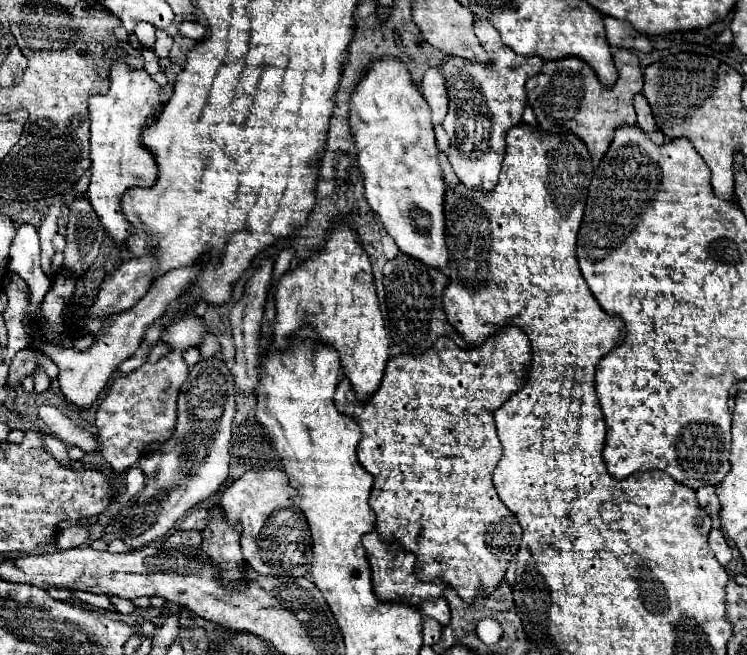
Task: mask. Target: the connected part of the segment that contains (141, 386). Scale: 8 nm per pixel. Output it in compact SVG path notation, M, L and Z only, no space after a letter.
M193 311L183 313L163 331L163 341L173 347L171 353L155 365L147 363L129 375L119 375L111 385L95 415L95 425L99 429L97 439L103 447L101 453L115 473L113 483L117 483L117 477L125 473L125 469L149 453L151 443L163 443L171 437L171 431L175 429L175 399L189 375L189 367L183 361L183 351L187 347L195 347L203 335L205 327L201 319Z

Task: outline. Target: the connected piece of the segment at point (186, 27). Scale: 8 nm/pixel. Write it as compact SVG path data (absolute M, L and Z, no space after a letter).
M181 21L179 23L179 33L187 39L193 41L203 41L207 37L207 27L201 25L199 21Z

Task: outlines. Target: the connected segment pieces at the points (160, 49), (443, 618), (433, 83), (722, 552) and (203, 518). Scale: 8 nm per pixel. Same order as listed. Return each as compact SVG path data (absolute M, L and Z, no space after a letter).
M157 35L157 43L155 43L155 55L157 57L167 57L173 45L173 37L171 35Z
M435 599L435 601L427 601L427 603L423 603L423 611L421 611L421 613L427 615L427 617L437 619L443 627L449 625L449 621L451 621L449 605L447 605L445 599Z
M439 67L425 71L425 77L421 81L421 93L431 107L433 123L443 123L449 109L449 97L447 97L447 87L445 87L445 75Z
M719 527L711 529L711 533L709 533L709 547L713 549L713 553L715 553L715 557L719 559L721 565L727 565L731 561L731 547L727 545L727 541L725 541L725 537L723 537Z
M193 509L185 519L179 521L179 531L203 531L207 527L207 509Z

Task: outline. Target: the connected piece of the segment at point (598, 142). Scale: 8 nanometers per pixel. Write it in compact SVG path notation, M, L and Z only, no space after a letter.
M617 49L615 65L619 71L619 79L611 89L603 87L597 81L595 71L585 61L579 61L575 57L547 61L541 73L527 81L527 101L537 115L539 129L553 135L561 135L567 131L577 135L587 145L595 169L613 141L613 131L621 125L635 125L637 121L633 111L633 97L641 93L643 87L639 59L627 49Z

